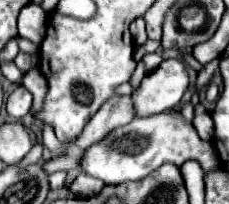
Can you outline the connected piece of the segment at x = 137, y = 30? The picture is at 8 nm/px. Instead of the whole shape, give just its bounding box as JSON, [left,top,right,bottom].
[130,18,148,46]

